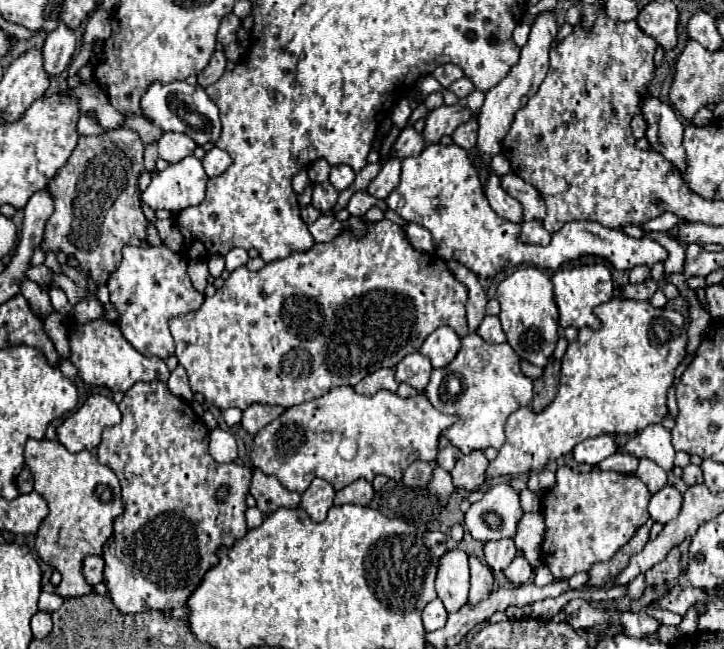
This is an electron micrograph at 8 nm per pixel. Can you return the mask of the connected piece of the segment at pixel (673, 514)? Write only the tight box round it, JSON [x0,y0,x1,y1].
[649,484,683,524]

